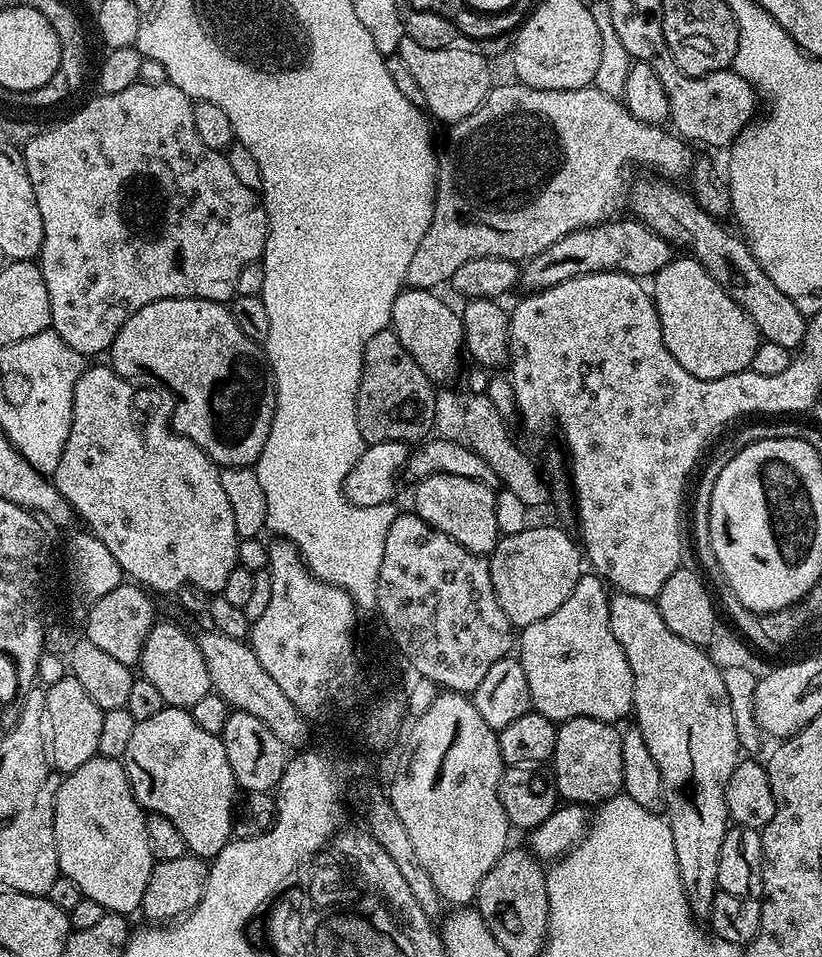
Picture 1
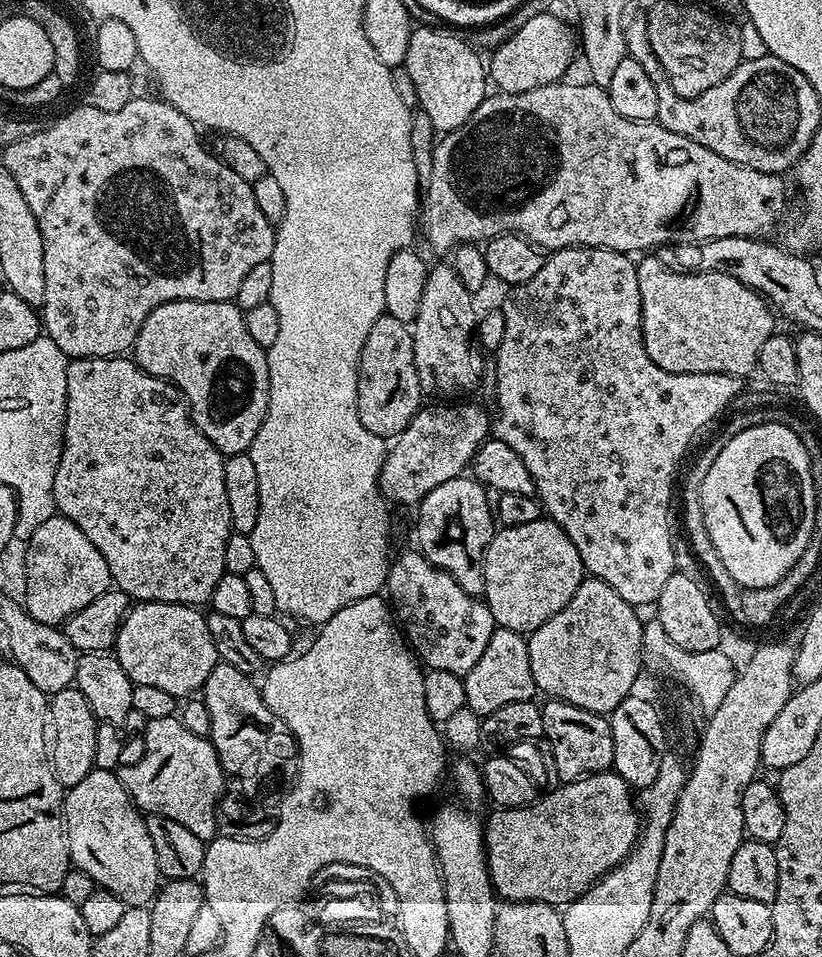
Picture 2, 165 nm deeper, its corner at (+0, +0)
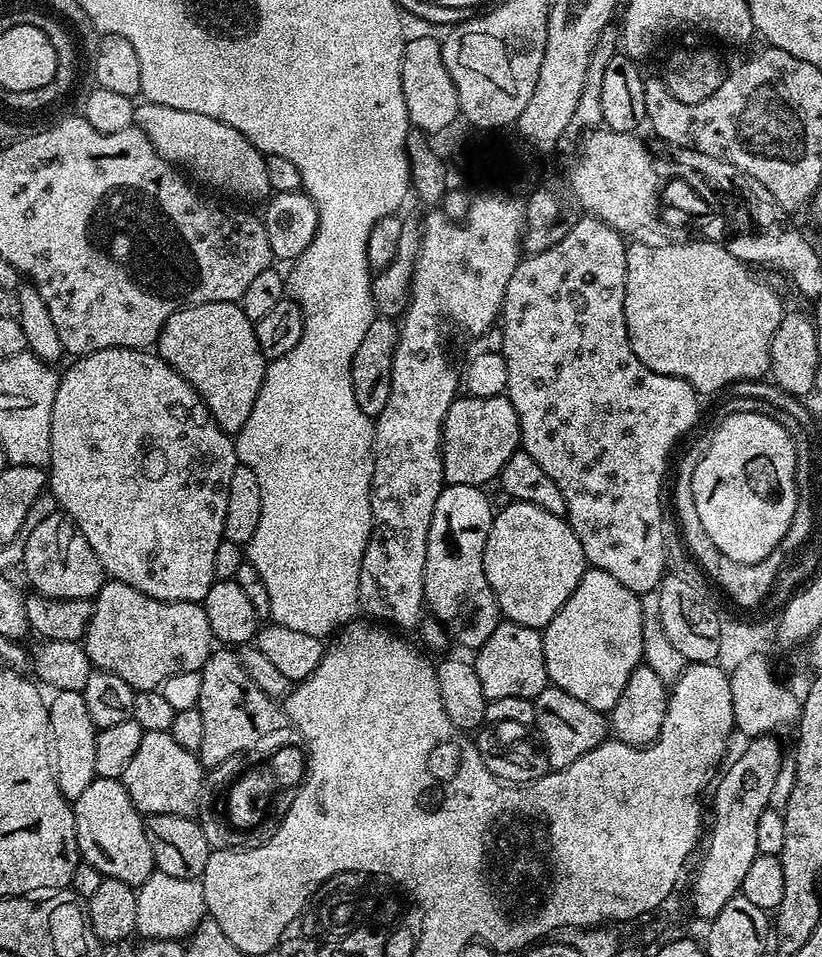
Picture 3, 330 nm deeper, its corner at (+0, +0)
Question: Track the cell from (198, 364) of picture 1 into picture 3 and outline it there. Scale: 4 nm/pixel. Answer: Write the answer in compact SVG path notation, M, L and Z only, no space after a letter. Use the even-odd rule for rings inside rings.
M206 302L180 308L162 326L158 355L202 398L222 431L235 434L246 426L254 398L262 390L266 361L258 350L256 325L236 302Z

